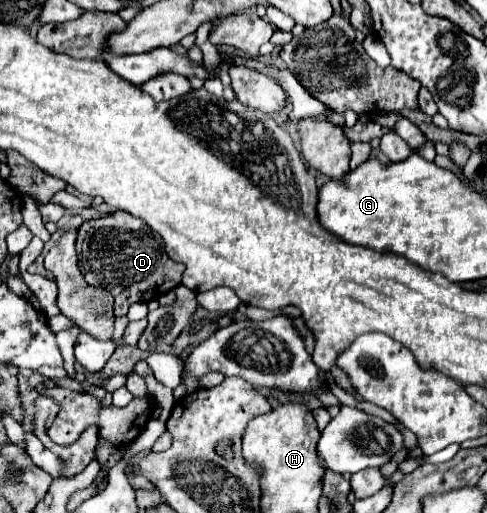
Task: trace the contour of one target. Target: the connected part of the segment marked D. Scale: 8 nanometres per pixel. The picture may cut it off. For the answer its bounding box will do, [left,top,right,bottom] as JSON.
[77,211,185,317]

